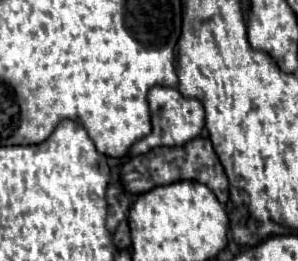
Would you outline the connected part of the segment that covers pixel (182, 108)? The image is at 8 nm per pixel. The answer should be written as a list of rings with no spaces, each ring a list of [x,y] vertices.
[[[153,87],[147,95],[147,101],[149,101],[149,111],[151,111],[153,131],[147,137],[143,137],[139,143],[135,143],[135,147],[131,147],[129,157],[141,155],[143,151],[149,151],[151,147],[159,147],[159,145],[181,147],[183,143],[199,137],[205,125],[205,111],[197,99],[183,97],[175,87]]]

